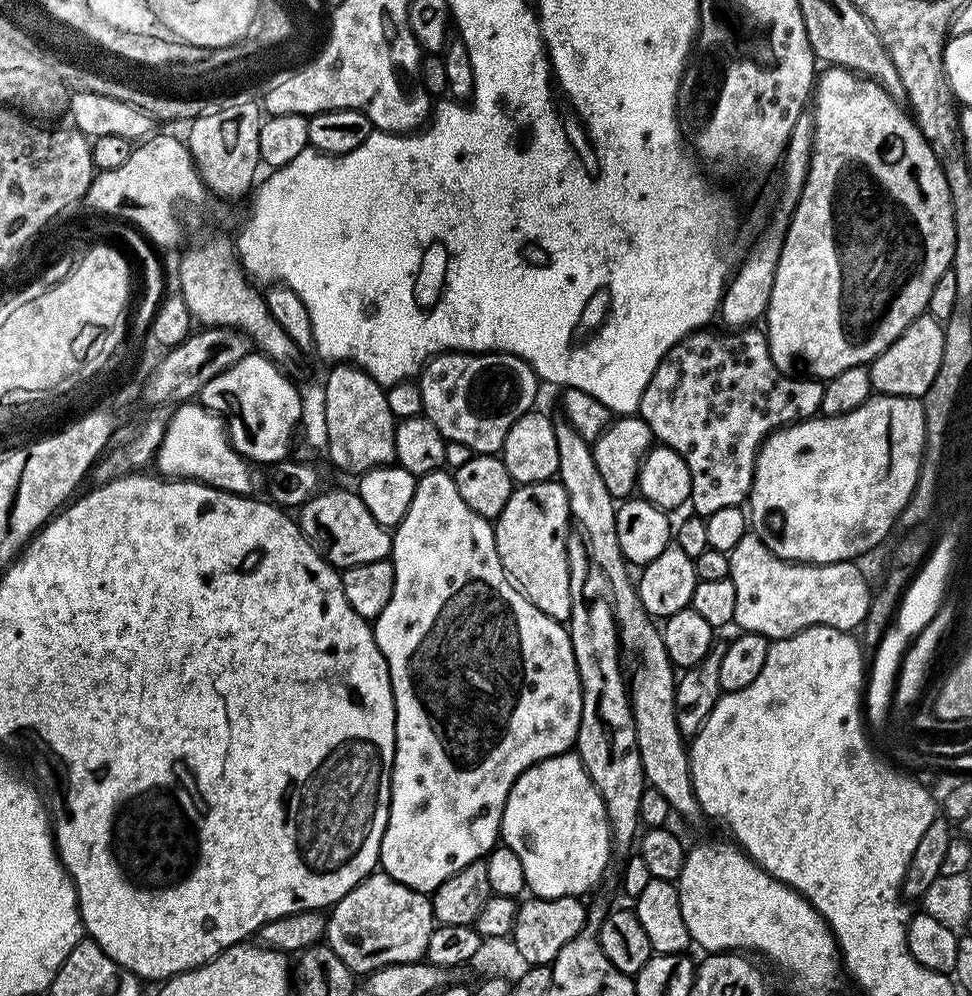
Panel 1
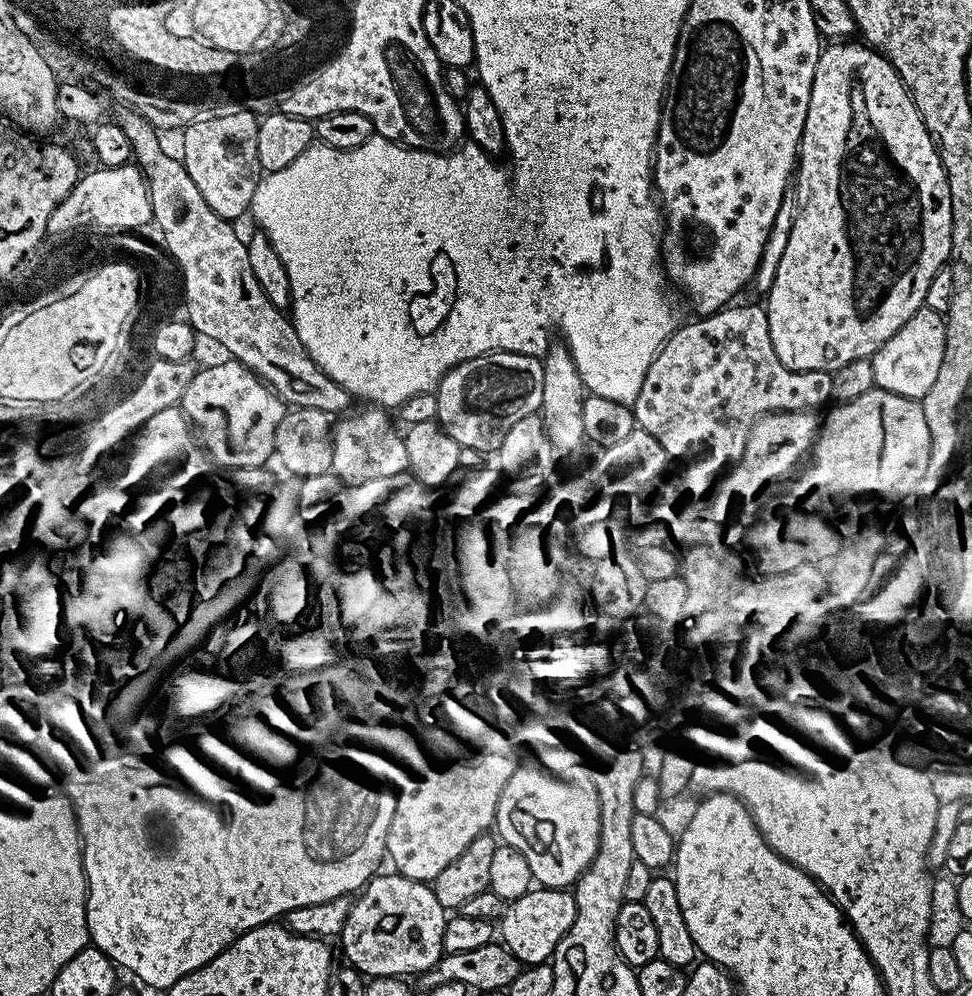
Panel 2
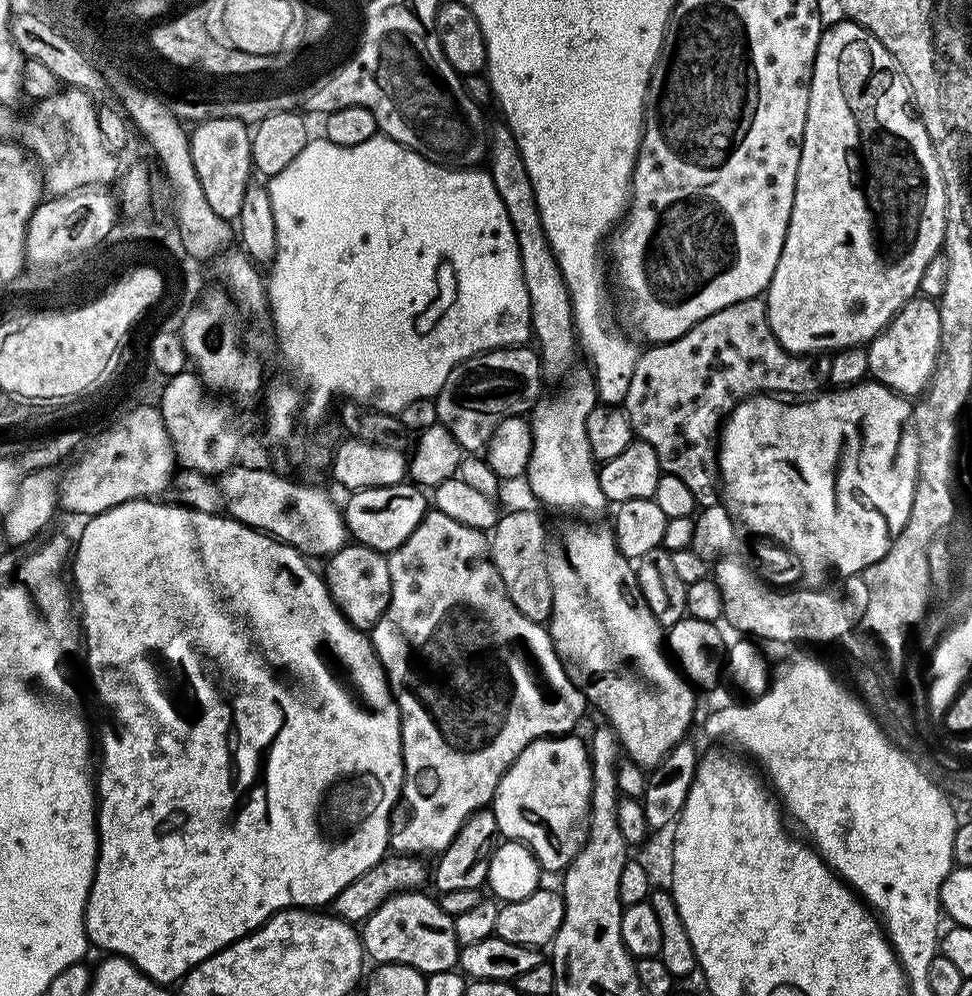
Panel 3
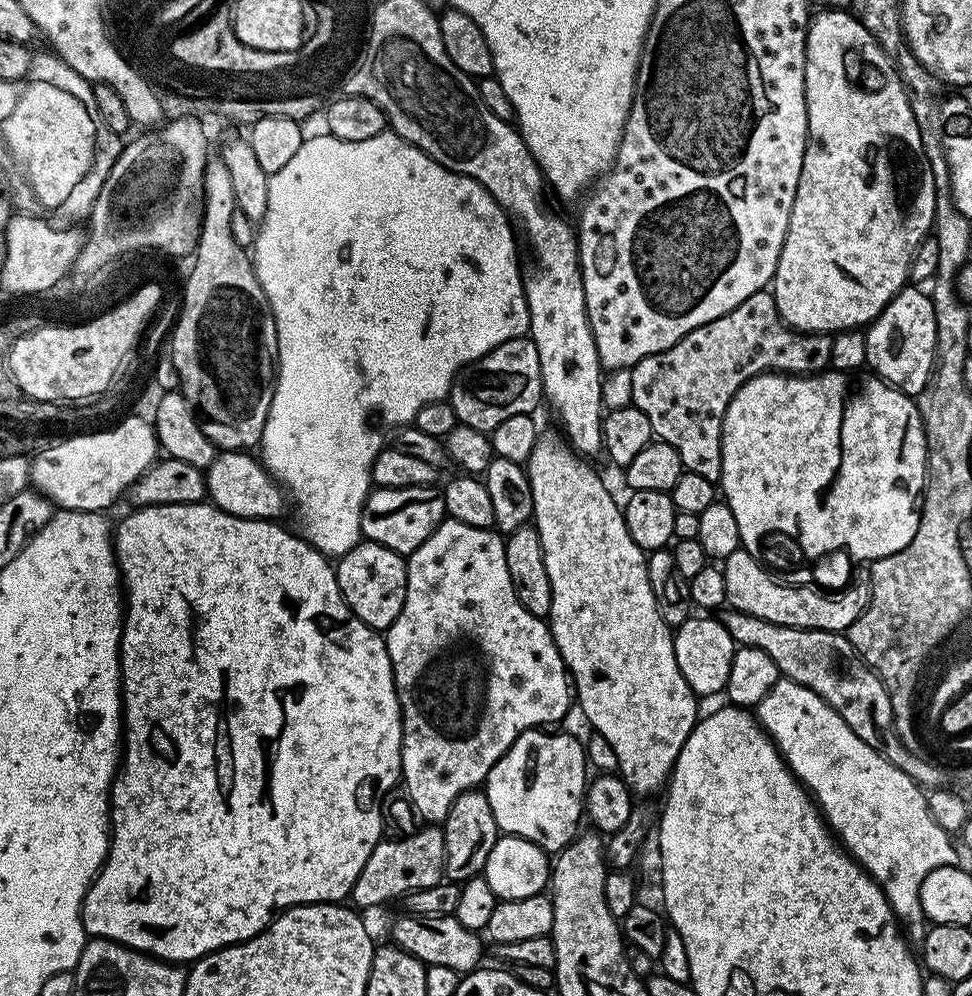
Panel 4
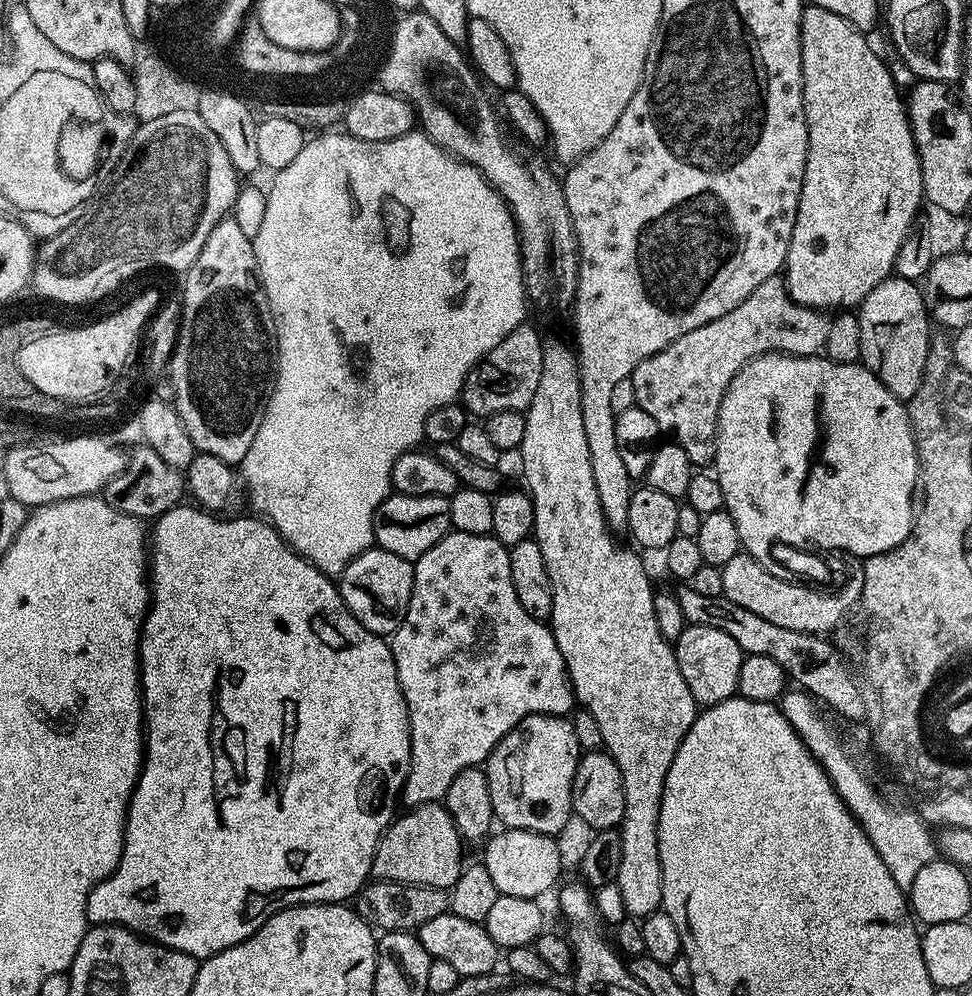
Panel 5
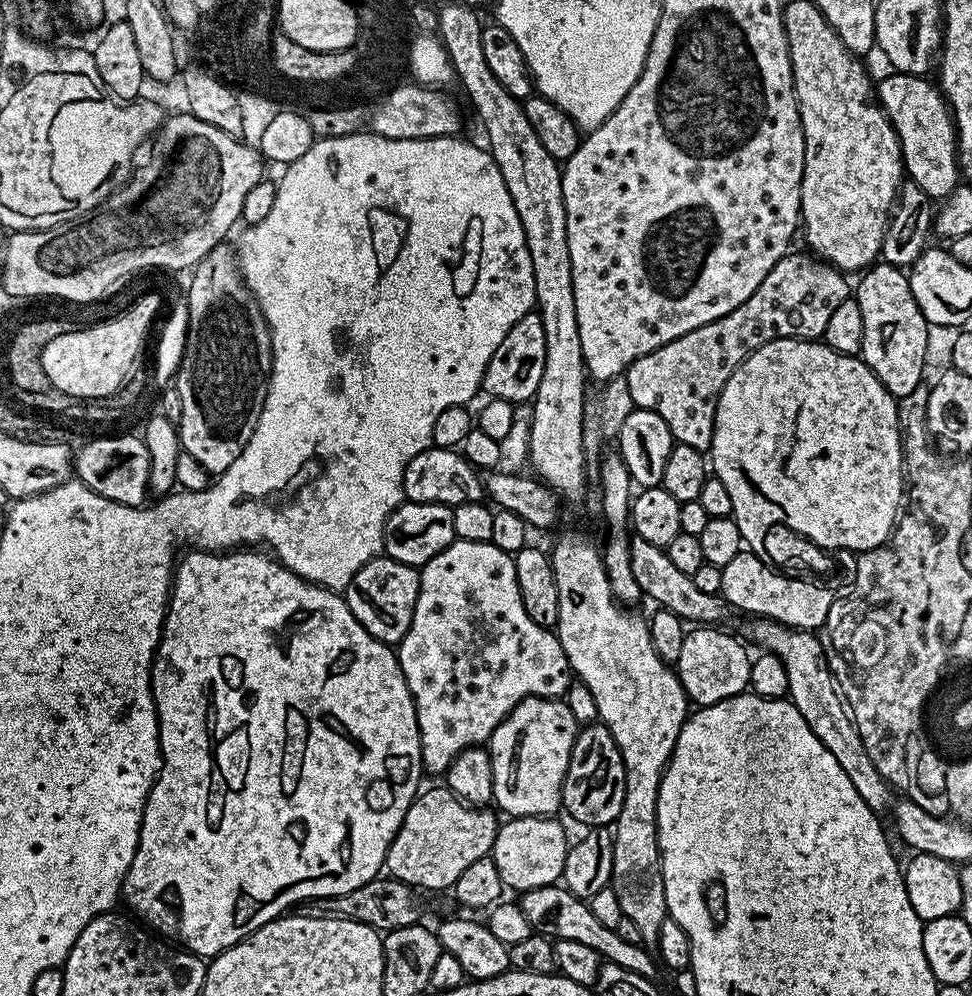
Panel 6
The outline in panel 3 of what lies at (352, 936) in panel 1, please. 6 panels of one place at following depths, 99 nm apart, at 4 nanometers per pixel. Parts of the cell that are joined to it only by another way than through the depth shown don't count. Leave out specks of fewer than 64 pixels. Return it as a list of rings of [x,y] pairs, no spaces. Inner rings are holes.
[[[420,890],[397,892],[389,896],[362,925],[364,954],[376,964],[405,964],[422,973],[453,970],[462,947],[454,934],[454,919],[440,909],[439,903]]]

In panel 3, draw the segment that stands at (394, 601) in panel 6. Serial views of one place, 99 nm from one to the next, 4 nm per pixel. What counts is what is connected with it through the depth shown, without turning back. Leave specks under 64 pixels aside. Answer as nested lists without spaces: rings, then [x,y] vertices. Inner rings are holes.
[[[350,542],[345,545],[341,552],[337,552],[331,557],[332,576],[330,572],[330,587],[336,603],[344,611],[344,615],[357,626],[371,626],[380,621],[382,614],[388,609],[389,602],[392,601],[392,588],[394,585],[394,564],[392,564],[385,553],[379,552],[368,544]]]

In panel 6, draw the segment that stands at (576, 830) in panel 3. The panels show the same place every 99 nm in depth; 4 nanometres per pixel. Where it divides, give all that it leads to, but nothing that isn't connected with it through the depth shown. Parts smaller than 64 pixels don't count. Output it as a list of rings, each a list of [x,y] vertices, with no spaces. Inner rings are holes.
[[[527,696],[522,702],[510,710],[510,714],[492,732],[491,740],[487,741],[488,753],[492,755],[492,773],[494,786],[492,798],[495,807],[509,817],[547,816],[559,813],[562,808],[562,789],[564,776],[568,772],[568,763],[572,747],[576,741],[578,721],[570,714],[567,699],[550,696]]]

